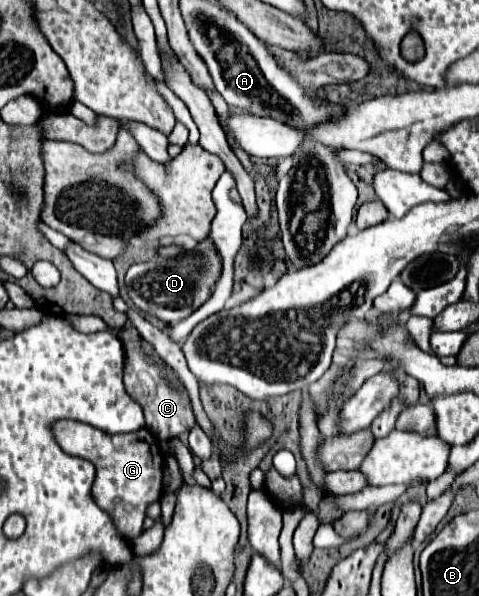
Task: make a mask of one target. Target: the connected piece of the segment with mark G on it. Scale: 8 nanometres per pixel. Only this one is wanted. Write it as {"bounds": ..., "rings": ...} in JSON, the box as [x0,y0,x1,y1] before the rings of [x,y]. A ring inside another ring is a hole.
{"bounds":[54,420,164,538],"rings":[[[58,420],[54,424],[54,436],[66,454],[90,460],[96,466],[96,480],[92,486],[96,504],[106,514],[110,514],[122,538],[136,538],[142,532],[146,506],[160,500],[162,494],[164,456],[160,452],[158,440],[150,434],[150,430],[142,428],[128,434],[106,434],[98,428],[92,428],[90,424],[76,420]]]}

